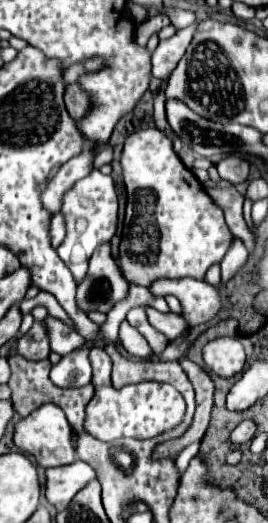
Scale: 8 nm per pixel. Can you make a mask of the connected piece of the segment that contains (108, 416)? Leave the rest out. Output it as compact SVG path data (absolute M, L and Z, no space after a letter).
M91 348L89 360L93 368L91 384L95 388L93 398L85 406L83 430L95 438L110 442L119 438L153 438L181 422L185 412L185 402L181 394L171 384L143 382L123 388L111 386L111 358L103 348Z

